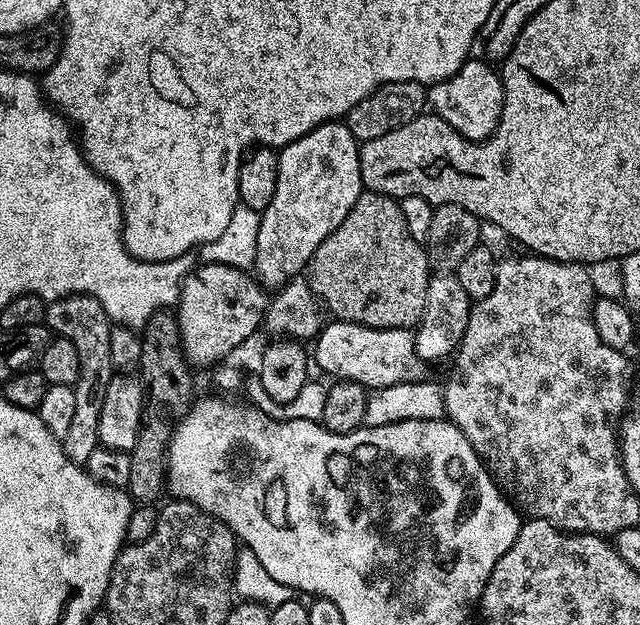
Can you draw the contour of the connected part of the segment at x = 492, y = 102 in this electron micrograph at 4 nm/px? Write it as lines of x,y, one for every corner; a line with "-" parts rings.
465,59
458,73
454,73
443,83
431,84
426,91
431,110
446,120
459,135
473,141
483,141
492,136
504,104
504,86
497,68
491,62
481,59

